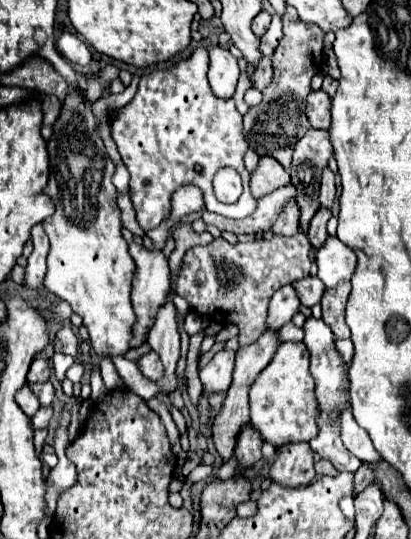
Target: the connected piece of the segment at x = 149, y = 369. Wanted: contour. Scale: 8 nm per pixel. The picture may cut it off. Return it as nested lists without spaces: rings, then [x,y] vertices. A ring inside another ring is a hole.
[[[149,351],[145,353],[141,359],[139,359],[139,371],[151,379],[151,381],[159,381],[163,377],[163,365],[161,365],[161,359],[155,351]]]

